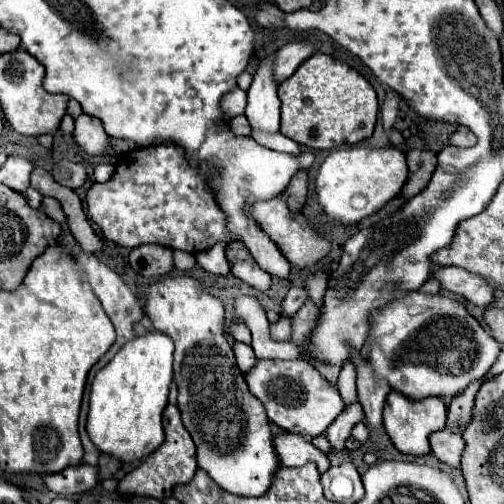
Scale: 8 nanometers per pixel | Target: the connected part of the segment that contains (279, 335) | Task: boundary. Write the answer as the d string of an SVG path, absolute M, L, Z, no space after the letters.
M281 315L279 321L271 323L271 337L275 341L289 341L291 339L291 319L287 315Z

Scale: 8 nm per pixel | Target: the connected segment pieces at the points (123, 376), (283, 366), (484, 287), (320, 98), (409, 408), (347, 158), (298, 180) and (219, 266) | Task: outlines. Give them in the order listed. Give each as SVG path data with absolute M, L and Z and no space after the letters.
M155 331L125 343L125 347L121 347L121 351L95 375L91 385L87 433L101 453L131 463L151 455L161 445L165 439L161 415L173 381L171 365L173 341Z
M257 359L253 369L245 373L245 381L249 391L263 403L269 421L279 425L289 433L297 433L303 437L325 435L327 427L337 419L343 411L343 401L337 389L333 389L311 363L303 363L303 359L295 359L297 363L281 363L277 359Z
M439 267L433 271L433 277L441 283L443 291L455 293L473 305L485 307L493 301L493 287L469 271L463 271L459 267Z
M315 53L305 63L299 65L299 69L285 79L285 83L279 85L279 99L283 103L281 107L281 133L293 141L297 141L303 147L311 149L333 149L341 145L355 145L367 137L371 137L375 123L377 123L377 93L367 83L363 75L359 75L355 69L351 69L347 63L325 55Z
M391 391L387 395L385 401L385 411L383 411L383 425L391 437L391 441L395 443L395 447L401 453L407 455L427 455L429 449L429 435L433 431L439 431L445 427L445 419L447 419L447 409L441 397L427 397L427 399L409 399L405 395L401 395L399 391Z
M393 145L389 147L347 147L333 151L315 177L315 193L323 205L329 223L359 223L363 217L373 215L393 197L397 197L407 181L409 167L405 153Z
M299 171L290 181L287 191L283 195L287 195L287 201L291 203L291 209L301 211L307 200L308 175Z
M221 243L215 245L209 251L197 253L195 261L207 273L213 273L213 275L227 275L229 273L229 265L227 265L227 259L225 259L225 245L221 245Z

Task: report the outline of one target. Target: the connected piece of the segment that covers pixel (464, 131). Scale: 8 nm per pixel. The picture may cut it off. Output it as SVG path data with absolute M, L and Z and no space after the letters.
M457 127L457 131L449 139L449 145L453 147L473 147L475 143L477 143L477 137L467 127Z

